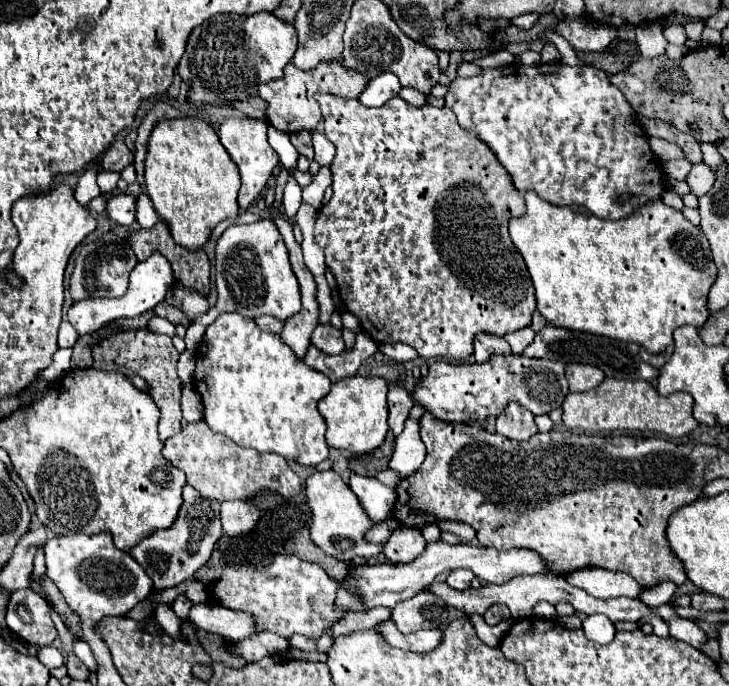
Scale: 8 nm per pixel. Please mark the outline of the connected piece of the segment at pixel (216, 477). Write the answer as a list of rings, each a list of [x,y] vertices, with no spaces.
[[[204,421],[188,423],[182,431],[164,441],[162,455],[188,477],[188,483],[204,497],[216,501],[250,499],[260,489],[272,489],[282,497],[292,497],[300,491],[298,475],[288,467],[286,459],[274,453],[260,453],[254,449],[238,447],[226,435],[212,433]]]

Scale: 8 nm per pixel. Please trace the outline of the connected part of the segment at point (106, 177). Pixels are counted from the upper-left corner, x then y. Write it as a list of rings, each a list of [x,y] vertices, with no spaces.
[[[100,169],[98,175],[96,175],[96,181],[98,181],[98,187],[102,189],[102,195],[108,195],[116,189],[116,183],[120,179],[120,173],[112,173],[112,171],[104,171]]]

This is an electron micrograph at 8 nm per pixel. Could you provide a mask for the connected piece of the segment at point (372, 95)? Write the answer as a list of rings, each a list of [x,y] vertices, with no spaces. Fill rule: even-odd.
[[[384,73],[384,75],[374,77],[368,83],[368,87],[358,97],[358,101],[364,103],[366,107],[380,107],[386,101],[390,101],[390,97],[398,95],[400,89],[402,89],[402,85],[398,83],[398,77],[396,75],[390,75],[390,73]]]

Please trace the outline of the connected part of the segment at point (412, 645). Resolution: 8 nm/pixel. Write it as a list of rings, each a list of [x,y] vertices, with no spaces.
[[[392,621],[380,623],[378,631],[386,637],[386,641],[392,647],[398,647],[402,651],[412,651],[412,653],[426,653],[434,651],[438,643],[442,643],[442,631],[440,629],[428,629],[428,631],[416,631],[410,635],[402,635]]]

